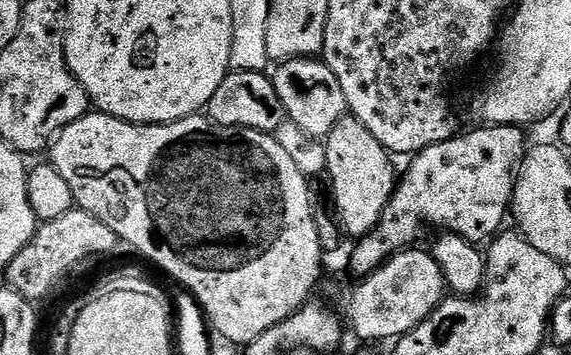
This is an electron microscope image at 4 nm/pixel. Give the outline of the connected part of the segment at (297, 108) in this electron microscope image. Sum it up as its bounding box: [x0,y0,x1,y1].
[272,58,347,139]

